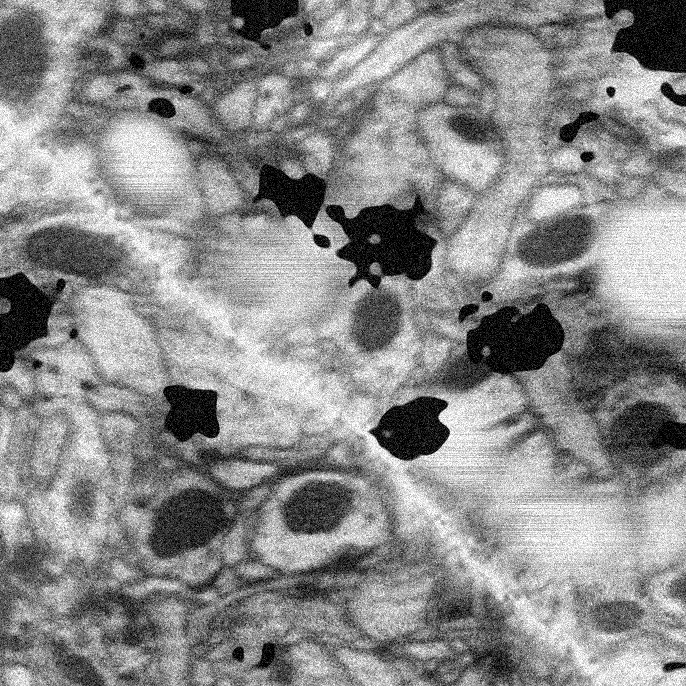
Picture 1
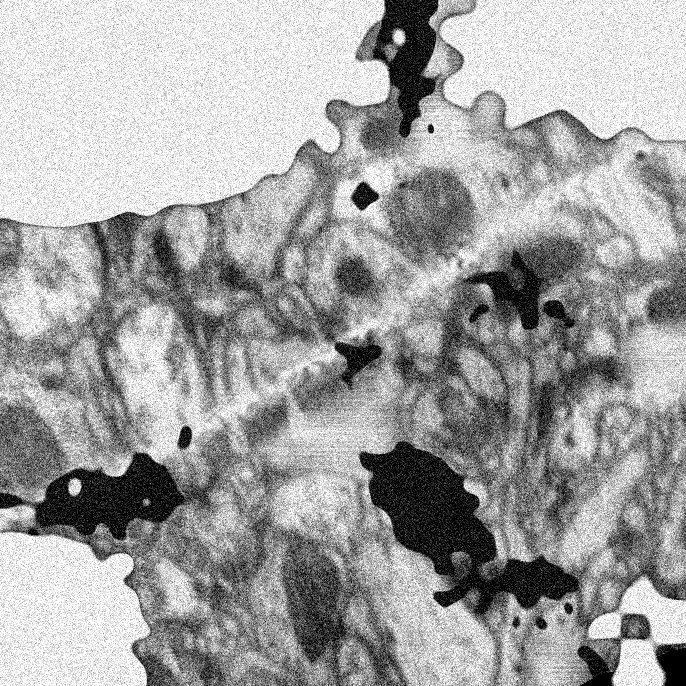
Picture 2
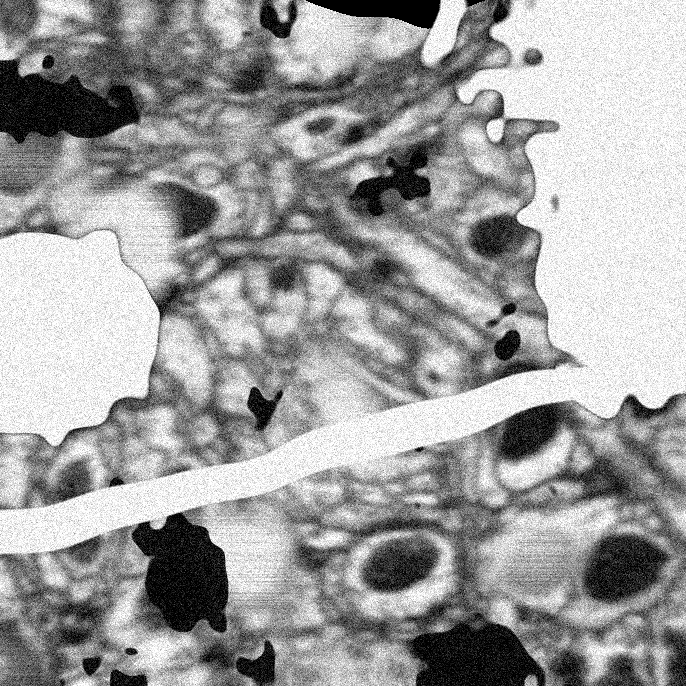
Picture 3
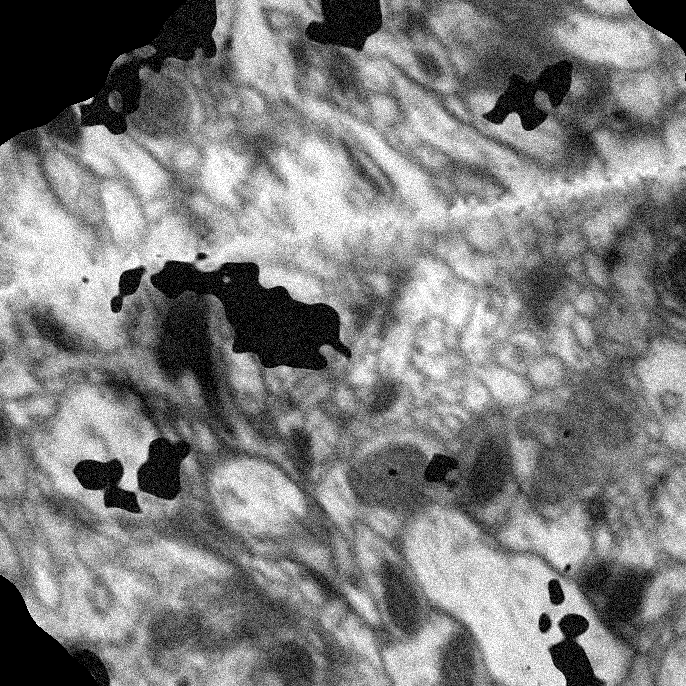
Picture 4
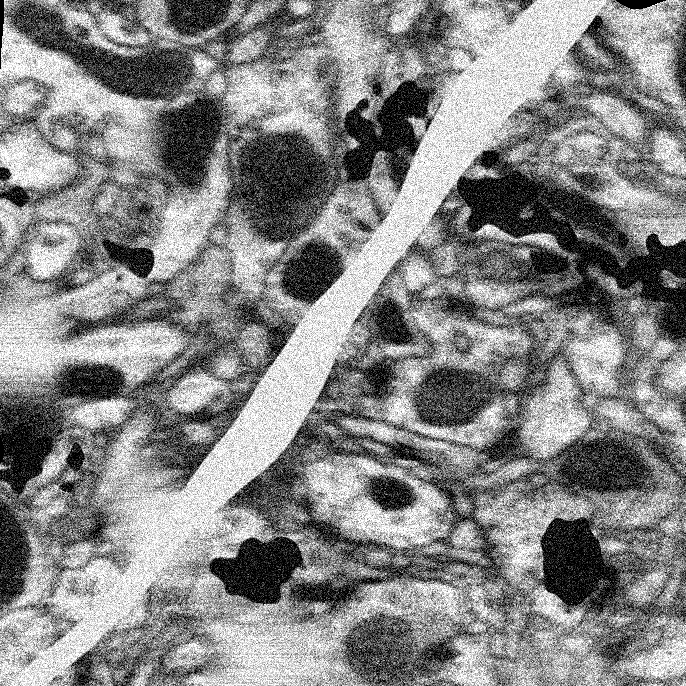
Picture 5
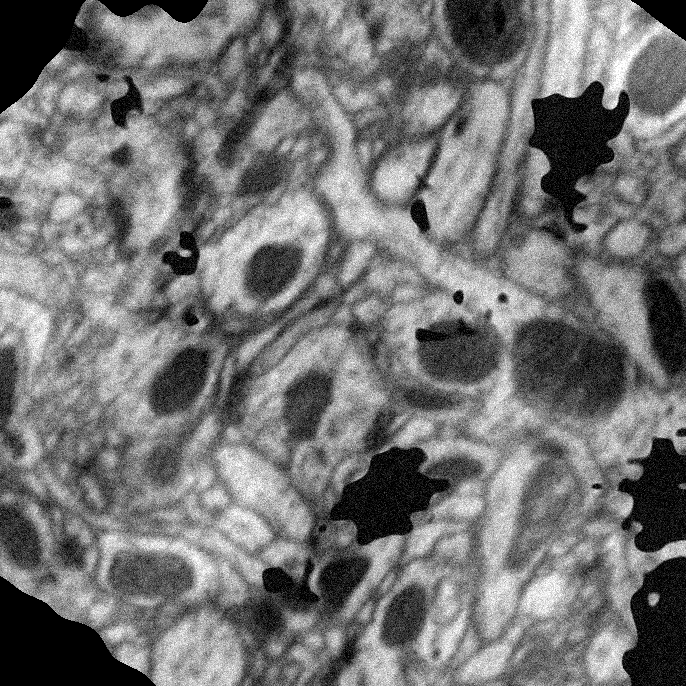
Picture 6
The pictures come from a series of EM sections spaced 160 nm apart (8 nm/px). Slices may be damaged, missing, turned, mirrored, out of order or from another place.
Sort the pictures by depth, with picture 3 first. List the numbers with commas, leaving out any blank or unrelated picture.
3, 1, 6, 5, 2, 4

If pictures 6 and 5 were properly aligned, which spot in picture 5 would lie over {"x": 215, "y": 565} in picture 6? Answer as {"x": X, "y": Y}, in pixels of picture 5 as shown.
{"x": 660, "y": 385}

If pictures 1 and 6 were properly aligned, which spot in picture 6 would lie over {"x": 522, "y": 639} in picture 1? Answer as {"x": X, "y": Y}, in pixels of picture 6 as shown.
{"x": 265, "y": 16}

